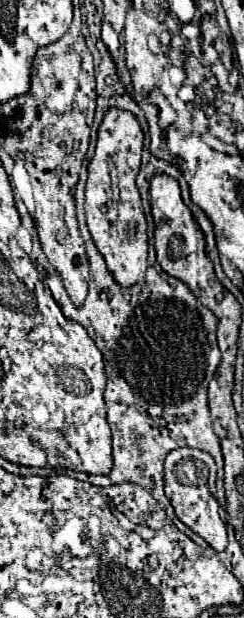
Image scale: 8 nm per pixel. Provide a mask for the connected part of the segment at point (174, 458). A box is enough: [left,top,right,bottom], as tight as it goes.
[164,447,228,551]

